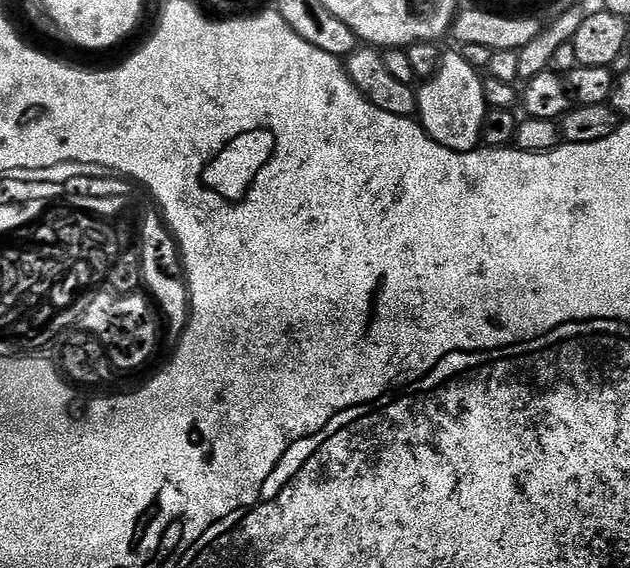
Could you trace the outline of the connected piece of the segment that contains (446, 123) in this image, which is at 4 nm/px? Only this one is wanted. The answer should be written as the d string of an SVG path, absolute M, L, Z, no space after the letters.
M447 50L443 54L433 77L417 88L416 119L426 130L428 137L432 137L432 141L453 151L473 151L481 144L480 129L484 125L488 110L484 99L483 80L479 68L469 64L461 50Z

